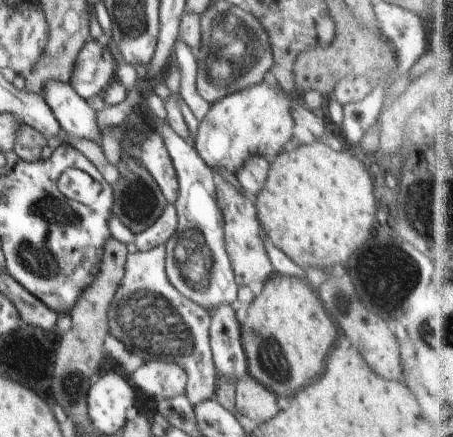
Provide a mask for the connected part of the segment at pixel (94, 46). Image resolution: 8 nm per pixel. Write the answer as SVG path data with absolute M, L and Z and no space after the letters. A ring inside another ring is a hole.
M90 39L76 58L69 83L80 97L90 101L104 93L112 79L116 78L117 68L104 39Z

